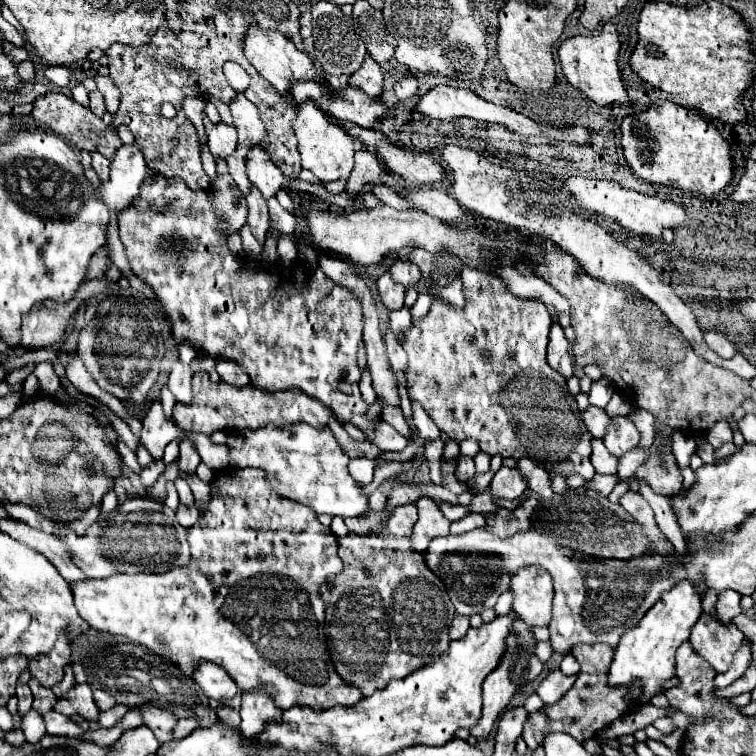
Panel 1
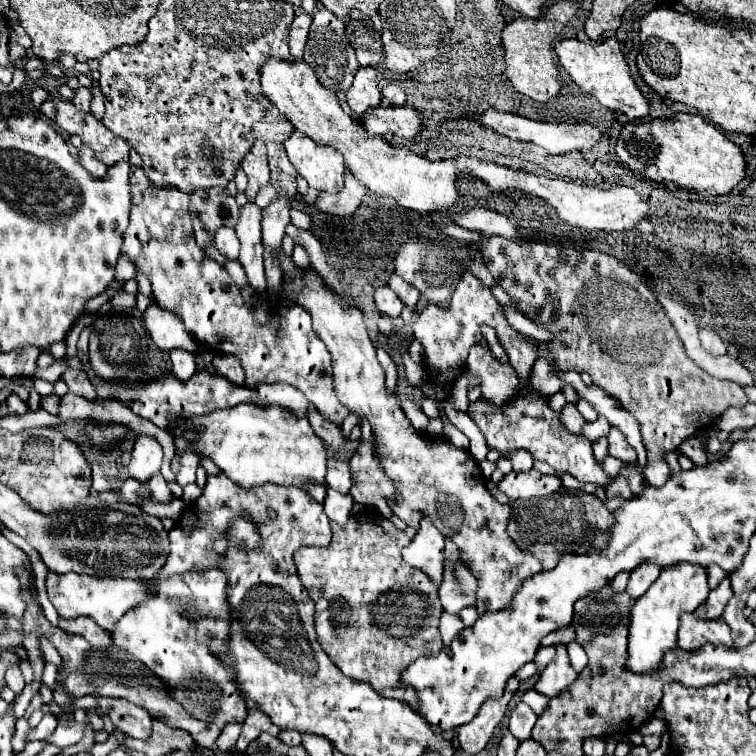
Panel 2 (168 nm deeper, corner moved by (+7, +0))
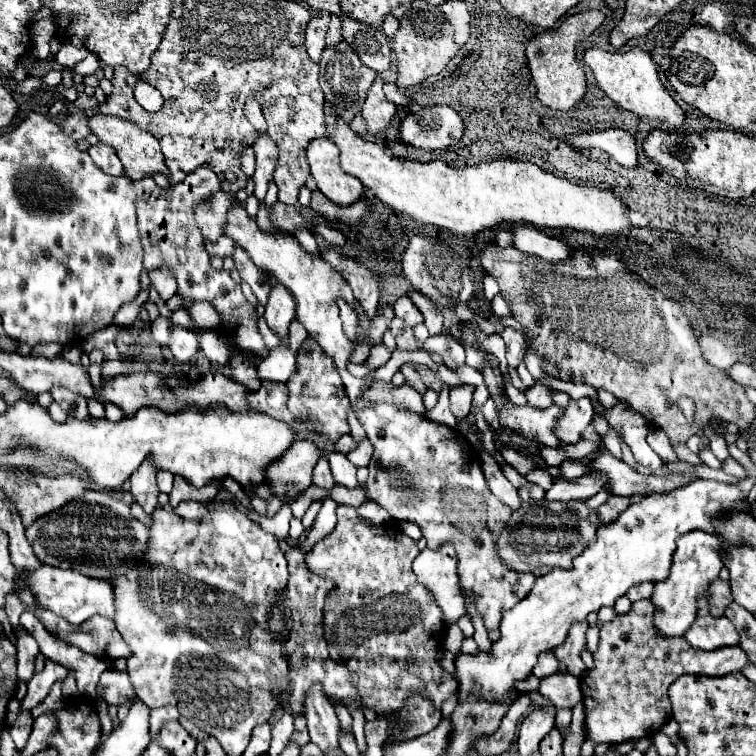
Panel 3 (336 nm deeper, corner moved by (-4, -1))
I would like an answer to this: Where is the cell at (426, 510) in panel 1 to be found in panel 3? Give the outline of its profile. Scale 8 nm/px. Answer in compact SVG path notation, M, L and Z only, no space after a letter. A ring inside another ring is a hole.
M451 542L439 546L439 550L425 548L415 558L413 572L417 580L435 594L435 600L443 610L445 624L457 622L457 618L465 614L463 598L459 592L455 546L451 546Z

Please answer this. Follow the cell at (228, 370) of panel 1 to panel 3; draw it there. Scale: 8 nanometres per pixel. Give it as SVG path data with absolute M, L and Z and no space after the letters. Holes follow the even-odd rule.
M235 354L231 360L229 360L229 366L231 366L231 374L233 374L233 380L241 382L243 386L247 386L247 390L259 390L261 388L261 380L257 376L257 370L255 366L243 356L243 354Z

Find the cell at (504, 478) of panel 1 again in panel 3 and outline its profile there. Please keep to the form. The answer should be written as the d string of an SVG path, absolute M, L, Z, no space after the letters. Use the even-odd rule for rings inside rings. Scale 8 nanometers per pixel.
M583 474L577 480L555 480L545 492L545 500L589 500L599 490L607 490L603 484L603 476L591 474Z

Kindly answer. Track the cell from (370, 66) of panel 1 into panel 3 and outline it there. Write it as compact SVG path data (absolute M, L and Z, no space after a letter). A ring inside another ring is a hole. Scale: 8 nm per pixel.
M377 76L365 102L363 102L363 110L361 110L361 116L365 118L367 122L367 130L371 134L379 134L387 128L389 120L395 116L395 104L389 102L383 92L379 90L383 84L381 84L381 78Z

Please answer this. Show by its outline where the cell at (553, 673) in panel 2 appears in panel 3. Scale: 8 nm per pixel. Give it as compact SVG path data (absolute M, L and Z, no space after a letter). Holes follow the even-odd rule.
M585 620L583 622L575 622L569 628L567 640L553 650L555 658L567 666L567 672L577 676L577 678L581 678L585 674L585 670L587 670L583 660L581 660L581 652L585 648L585 632L587 632L587 628L589 626L587 626Z

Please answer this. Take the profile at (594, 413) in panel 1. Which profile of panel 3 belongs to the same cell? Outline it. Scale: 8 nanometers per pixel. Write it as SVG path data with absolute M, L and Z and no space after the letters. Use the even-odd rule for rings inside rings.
M589 398L571 400L569 406L565 408L565 416L561 418L559 428L557 428L559 440L569 442L569 444L579 442L583 430L587 428L587 424L591 422L593 416L595 416L595 412L593 412L593 406L591 406Z

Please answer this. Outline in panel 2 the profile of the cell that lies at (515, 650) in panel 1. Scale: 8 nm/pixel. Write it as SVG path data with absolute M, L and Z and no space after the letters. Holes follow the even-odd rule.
M512 677L512 681L508 681L508 685L506 685L502 699L486 701L480 707L480 713L470 723L466 723L458 729L458 741L466 753L470 753L470 755L480 753L488 745L488 741L494 735L494 729L500 725L502 717L506 715L508 703L514 697L514 693L518 691L518 685L520 685L520 681L516 677Z

